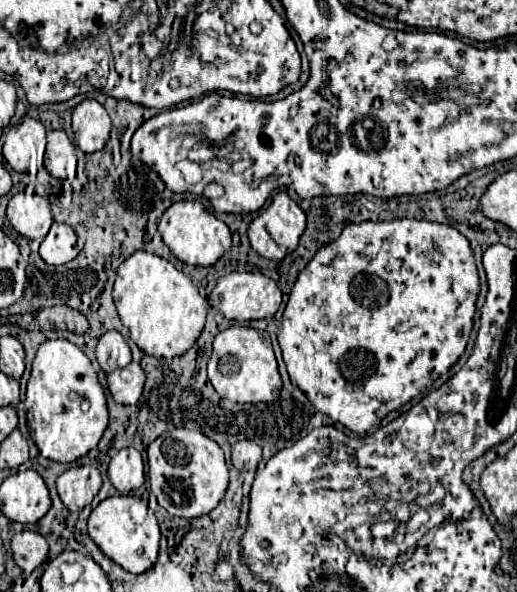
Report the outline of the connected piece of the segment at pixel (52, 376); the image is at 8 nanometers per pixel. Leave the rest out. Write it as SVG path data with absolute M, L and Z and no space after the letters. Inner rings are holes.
M47 340L39 346L25 394L27 426L43 458L53 462L75 462L93 450L107 428L105 392L97 380L91 360L69 340Z

